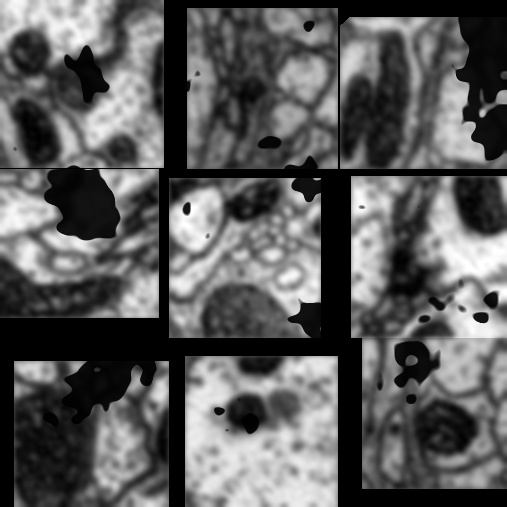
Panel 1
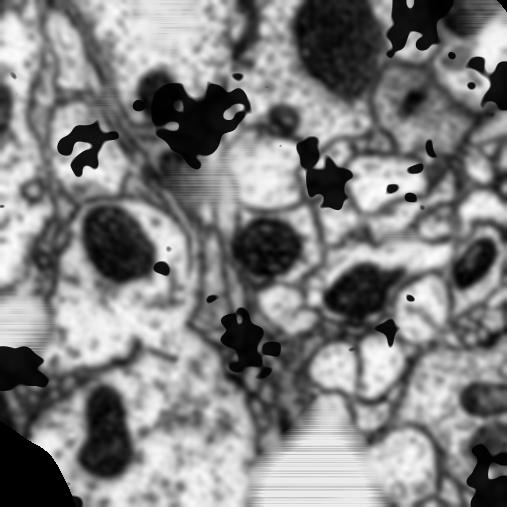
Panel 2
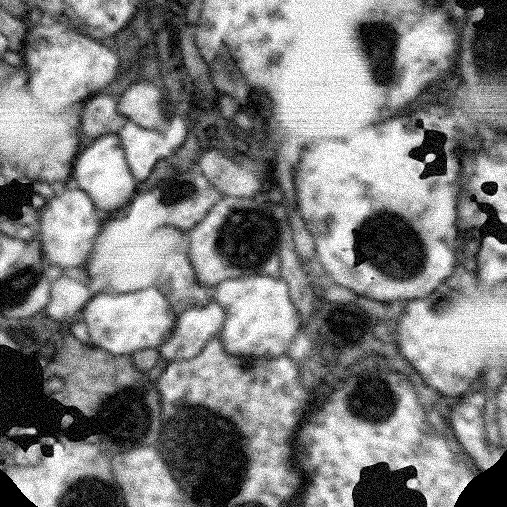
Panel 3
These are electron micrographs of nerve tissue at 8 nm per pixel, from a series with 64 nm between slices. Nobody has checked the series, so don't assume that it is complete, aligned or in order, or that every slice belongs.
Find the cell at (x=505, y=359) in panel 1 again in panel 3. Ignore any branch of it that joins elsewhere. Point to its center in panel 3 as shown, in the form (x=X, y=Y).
(x=195, y=326)

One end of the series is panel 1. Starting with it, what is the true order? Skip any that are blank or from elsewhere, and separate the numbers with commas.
1, 2, 3

